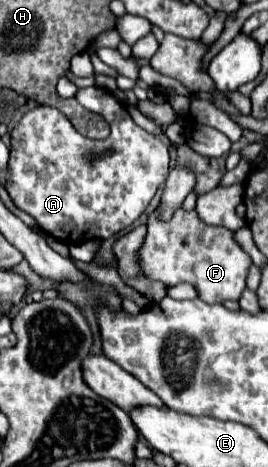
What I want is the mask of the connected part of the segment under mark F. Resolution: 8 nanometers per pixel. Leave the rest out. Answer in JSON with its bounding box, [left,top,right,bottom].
[140,207,252,303]

